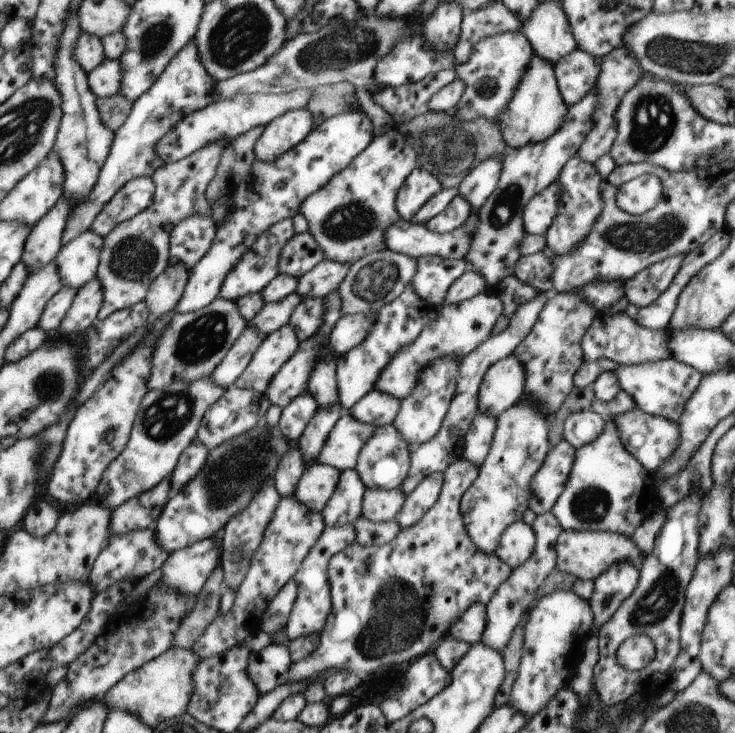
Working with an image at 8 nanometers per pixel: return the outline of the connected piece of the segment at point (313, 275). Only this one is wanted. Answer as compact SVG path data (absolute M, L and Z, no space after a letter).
M322 259L322 262L298 279L296 291L304 298L327 297L339 288L350 267L350 263Z

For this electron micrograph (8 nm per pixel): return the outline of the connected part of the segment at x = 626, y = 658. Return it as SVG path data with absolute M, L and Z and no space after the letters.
M626 638L618 647L617 661L625 669L639 671L654 660L657 650L650 638Z

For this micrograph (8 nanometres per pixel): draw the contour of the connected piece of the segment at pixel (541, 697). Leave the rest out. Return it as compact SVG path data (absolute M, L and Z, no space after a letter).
M558 589L534 602L528 610L525 641L518 676L514 681L508 705L525 715L534 716L562 688L569 685L586 641L589 639L593 615L590 603L574 591Z

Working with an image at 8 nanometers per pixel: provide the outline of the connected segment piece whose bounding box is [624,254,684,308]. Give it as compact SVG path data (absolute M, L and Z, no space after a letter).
M684 254L668 256L666 260L636 272L633 279L624 281L624 291L629 303L637 308L652 304L670 286L680 271L682 262L684 262Z

